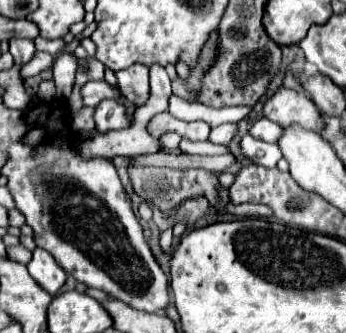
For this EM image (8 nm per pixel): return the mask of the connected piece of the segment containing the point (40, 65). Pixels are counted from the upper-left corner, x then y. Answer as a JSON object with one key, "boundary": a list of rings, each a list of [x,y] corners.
{"boundary":[[[35,53],[35,57],[27,65],[21,67],[19,75],[24,80],[27,77],[33,77],[33,75],[39,75],[39,73],[51,69],[51,67],[53,67],[53,57],[49,53]]]}

